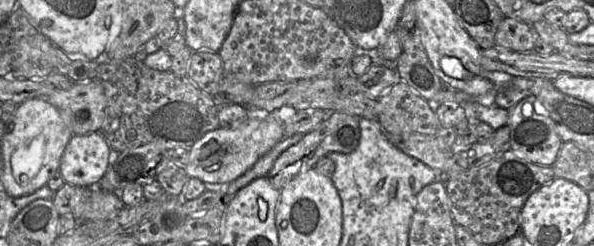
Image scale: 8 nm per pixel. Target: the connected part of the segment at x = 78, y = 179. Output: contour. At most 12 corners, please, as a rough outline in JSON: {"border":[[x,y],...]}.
{"border":[[99,132],[73,134],[59,173],[96,187],[110,152]]}

